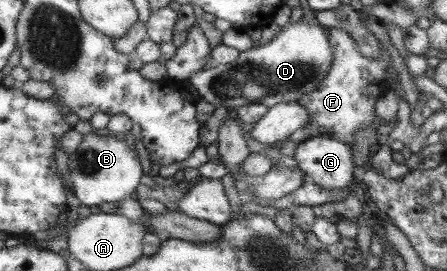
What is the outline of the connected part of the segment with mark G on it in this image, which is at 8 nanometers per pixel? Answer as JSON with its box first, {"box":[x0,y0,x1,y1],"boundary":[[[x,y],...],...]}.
{"box":[293,135,357,191],"boundary":[[[324,135],[297,144],[293,160],[320,189],[329,191],[347,188],[357,173],[349,145]]]}

